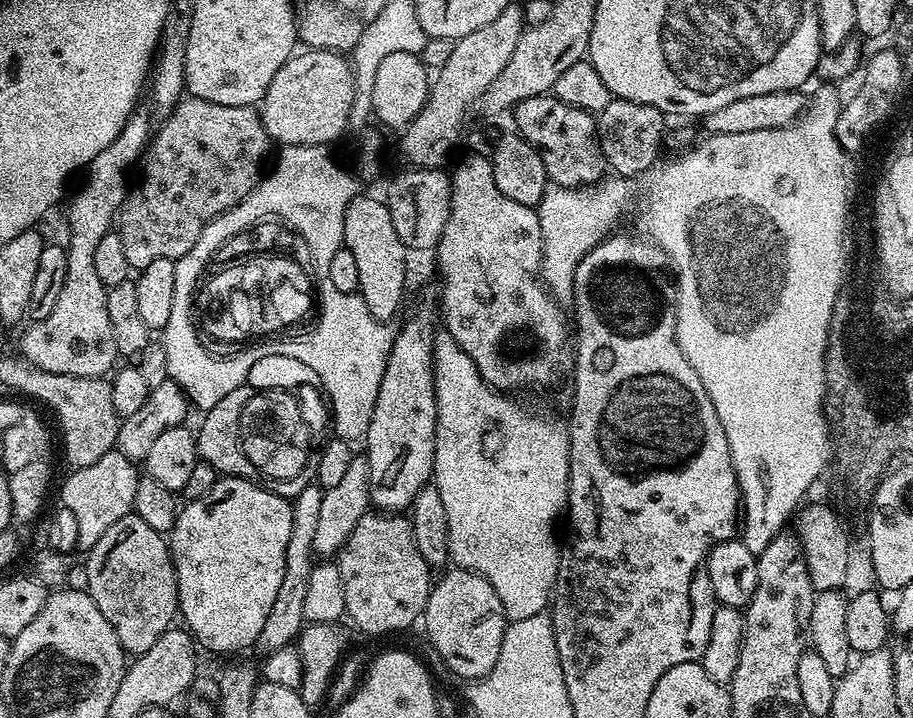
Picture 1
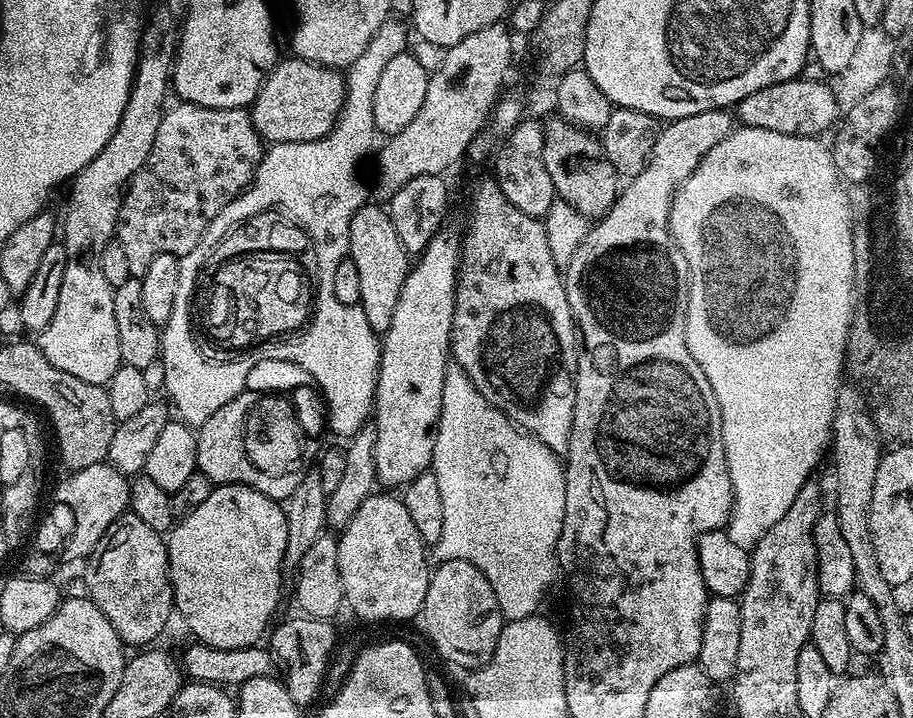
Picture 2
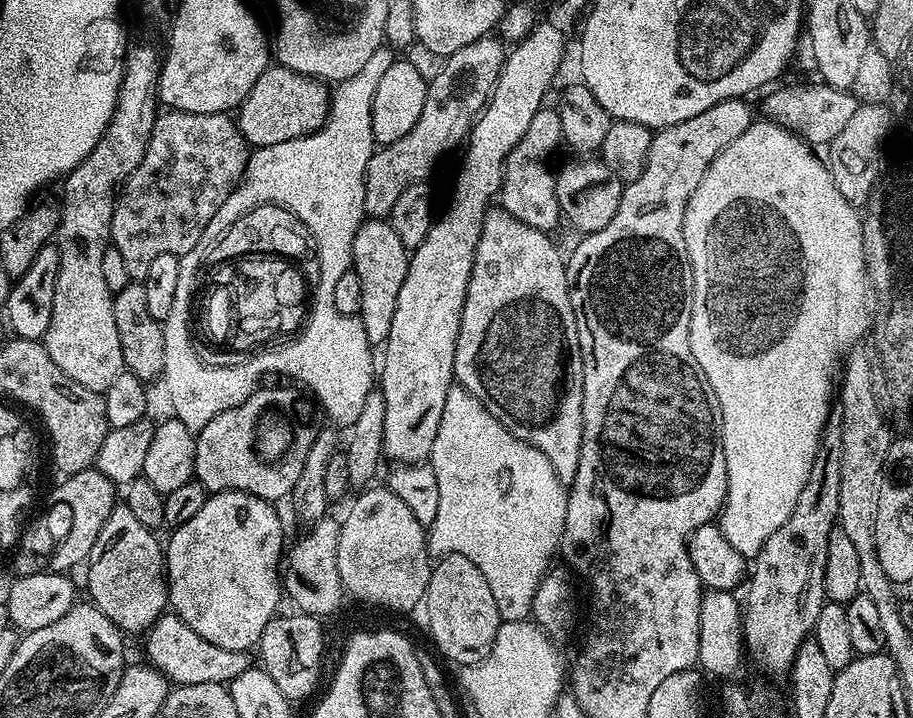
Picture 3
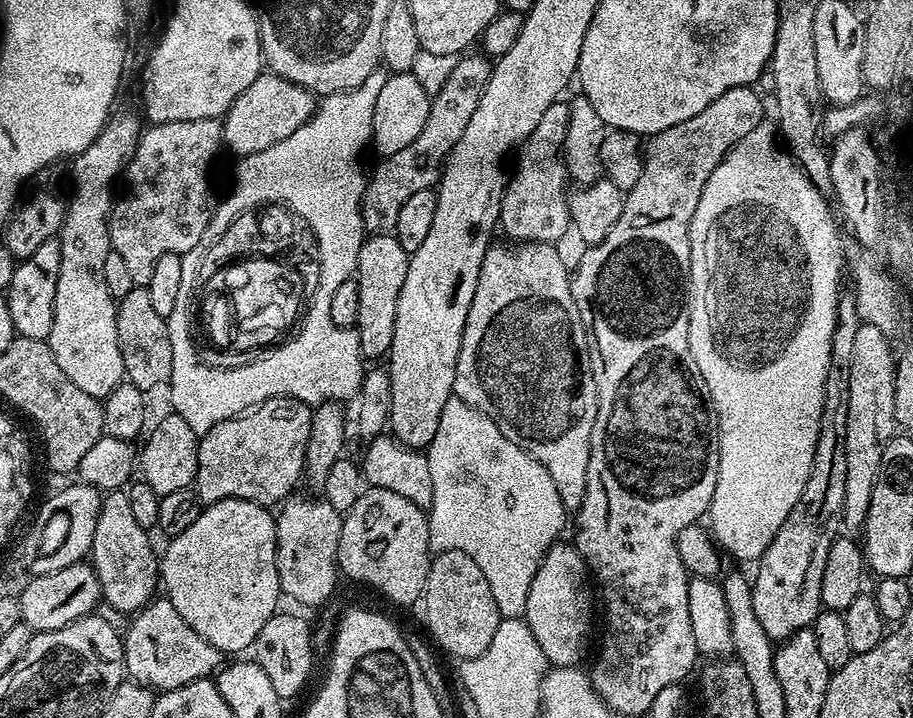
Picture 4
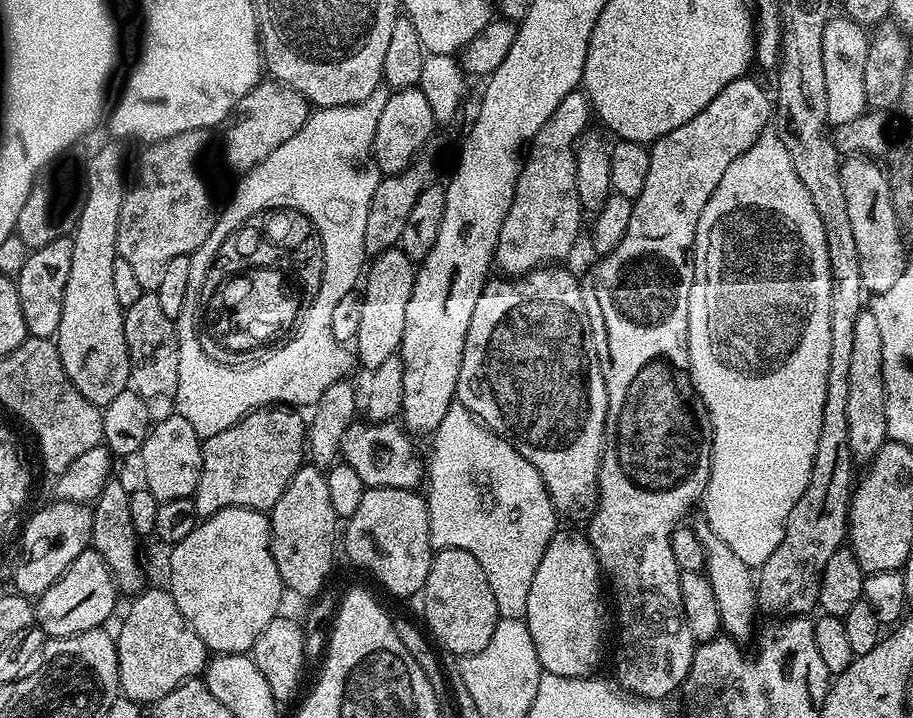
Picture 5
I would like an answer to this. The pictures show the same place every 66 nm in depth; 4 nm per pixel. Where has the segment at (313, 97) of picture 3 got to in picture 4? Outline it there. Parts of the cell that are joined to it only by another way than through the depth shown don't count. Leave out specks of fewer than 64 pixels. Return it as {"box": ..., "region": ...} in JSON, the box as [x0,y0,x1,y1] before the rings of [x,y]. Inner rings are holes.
{"box":[223,74,313,157],"region":[[[261,74],[257,80],[250,82],[250,86],[246,86],[246,90],[230,106],[230,110],[223,117],[225,143],[229,149],[232,147],[237,152],[237,157],[253,156],[262,150],[267,150],[270,146],[274,146],[274,142],[282,142],[282,138],[290,138],[290,134],[294,134],[294,130],[298,130],[311,118],[313,111],[313,93],[307,92],[302,86],[298,86],[281,76]]]}

